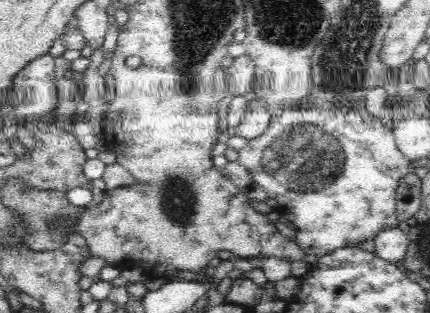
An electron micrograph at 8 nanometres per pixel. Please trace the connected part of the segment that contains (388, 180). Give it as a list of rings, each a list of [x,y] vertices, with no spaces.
[[[360,96],[358,104],[349,112],[333,112],[327,114],[317,113],[315,110],[310,110],[307,102],[304,99],[295,107],[287,108],[282,114],[273,116],[265,133],[249,141],[247,146],[238,152],[238,164],[241,164],[250,172],[250,176],[257,182],[261,188],[268,192],[269,198],[275,198],[277,201],[276,210],[280,215],[283,215],[291,225],[296,227],[297,237],[293,242],[303,252],[304,255],[311,256],[311,254],[322,257],[337,249],[360,246],[366,240],[374,240],[377,233],[383,230],[396,227],[398,219],[396,216],[396,192],[397,184],[401,180],[401,176],[405,176],[411,170],[409,159],[399,151],[397,142],[393,133],[393,126],[386,125],[380,118],[376,118],[369,114],[366,109],[366,96]]]

